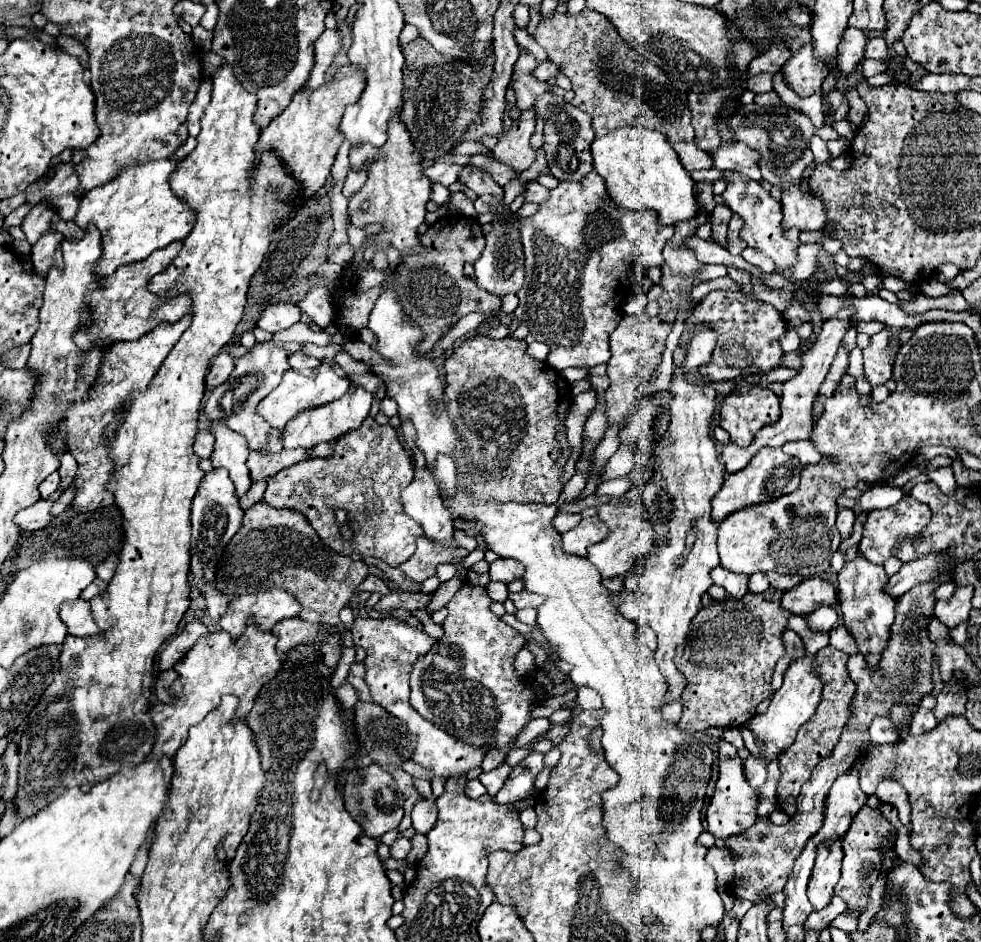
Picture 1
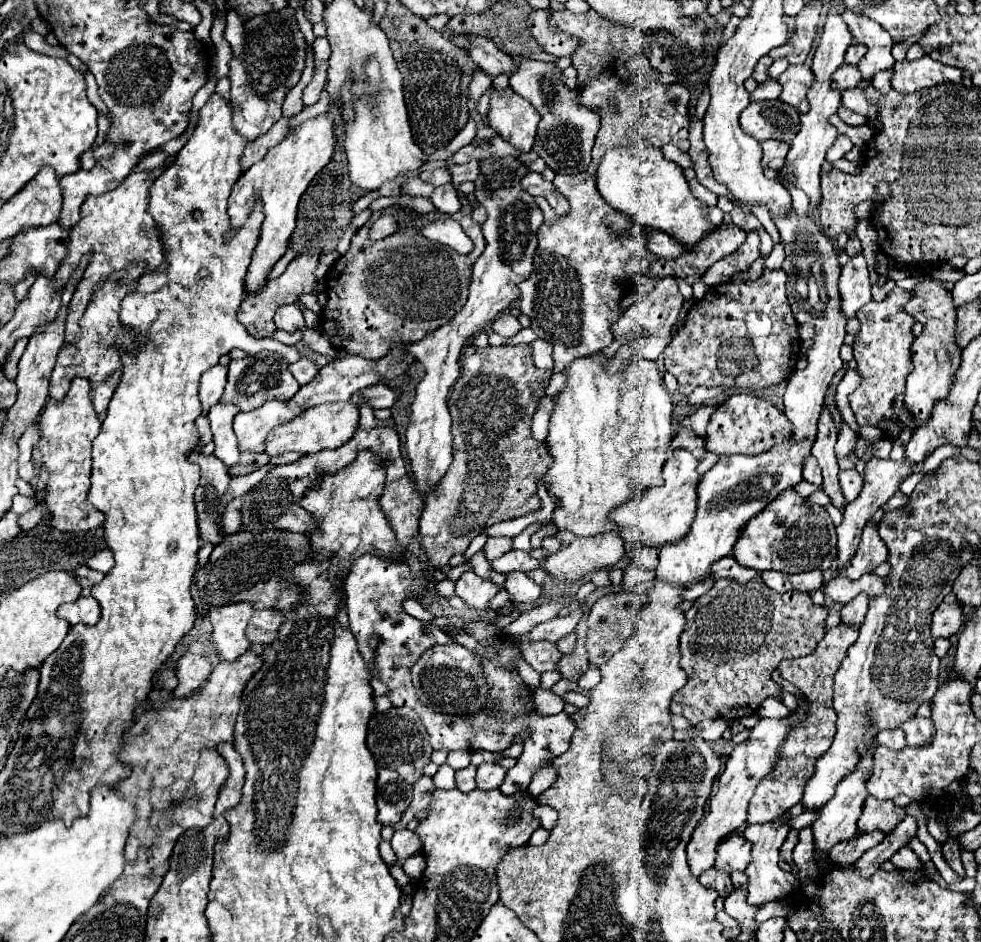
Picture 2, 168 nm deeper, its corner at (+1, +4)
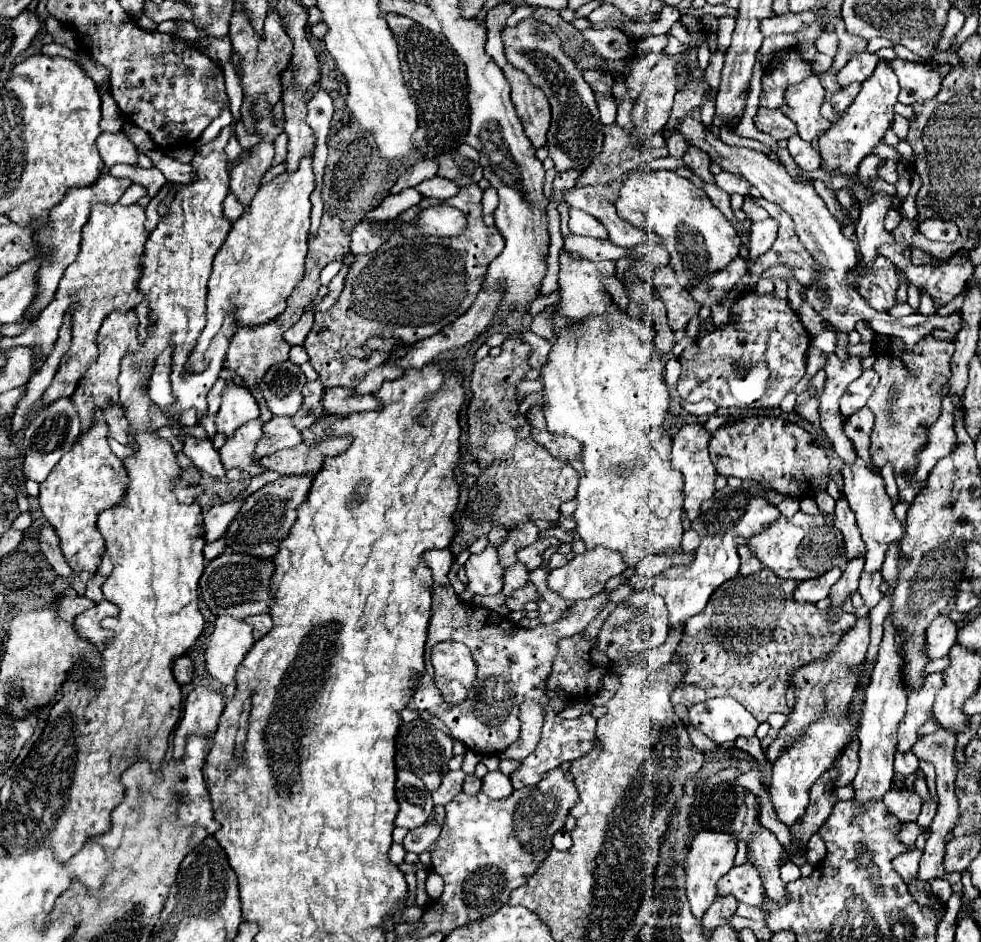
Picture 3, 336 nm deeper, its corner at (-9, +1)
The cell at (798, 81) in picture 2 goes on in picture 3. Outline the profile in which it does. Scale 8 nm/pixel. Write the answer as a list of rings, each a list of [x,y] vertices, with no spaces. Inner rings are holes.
[[[810,75],[806,81],[786,87],[786,103],[780,107],[784,115],[788,115],[796,127],[798,135],[804,141],[818,139],[827,131],[832,123],[820,115],[820,107],[824,101],[824,87],[820,85],[818,75]]]

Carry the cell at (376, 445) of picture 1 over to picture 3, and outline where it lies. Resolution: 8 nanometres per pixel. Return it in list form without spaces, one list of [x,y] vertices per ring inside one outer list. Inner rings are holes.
[[[282,475],[280,479],[264,485],[256,493],[248,495],[244,507],[228,527],[228,549],[256,557],[272,557],[280,545],[280,533],[286,535],[296,521],[296,503],[306,501],[306,493],[312,487],[314,475]]]

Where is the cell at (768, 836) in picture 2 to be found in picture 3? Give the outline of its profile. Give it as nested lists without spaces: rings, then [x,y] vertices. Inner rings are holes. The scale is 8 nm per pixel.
[[[824,717],[820,721],[814,721],[806,731],[806,735],[798,743],[794,743],[788,751],[784,751],[780,759],[774,763],[774,775],[772,775],[768,795],[776,817],[786,827],[794,827],[798,817],[806,811],[806,803],[810,803],[810,787],[816,783],[822,771],[832,767],[834,757],[844,749],[852,731],[854,731],[854,723],[850,717],[844,719]]]

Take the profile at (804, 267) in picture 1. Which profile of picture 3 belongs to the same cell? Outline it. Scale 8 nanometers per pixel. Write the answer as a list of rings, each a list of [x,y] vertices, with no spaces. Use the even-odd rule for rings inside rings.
[[[744,291],[732,305],[726,325],[704,339],[696,339],[694,345],[680,353],[682,375],[678,395],[688,403],[712,399],[718,407],[778,407],[804,377],[808,347],[810,335],[786,299],[774,293],[758,295],[756,291]]]

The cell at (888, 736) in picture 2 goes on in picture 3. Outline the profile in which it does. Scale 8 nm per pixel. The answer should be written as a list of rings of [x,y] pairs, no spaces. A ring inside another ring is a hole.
[[[896,751],[896,761],[894,761],[894,771],[896,773],[902,773],[904,777],[908,777],[916,769],[918,769],[918,757],[912,751],[908,751],[908,753]]]

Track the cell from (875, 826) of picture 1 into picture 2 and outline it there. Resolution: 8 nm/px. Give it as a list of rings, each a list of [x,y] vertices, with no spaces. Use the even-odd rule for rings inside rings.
[[[868,796],[862,816],[858,820],[858,828],[862,832],[884,830],[886,834],[890,834],[904,816],[904,808],[896,806],[892,800],[878,800],[874,796]]]

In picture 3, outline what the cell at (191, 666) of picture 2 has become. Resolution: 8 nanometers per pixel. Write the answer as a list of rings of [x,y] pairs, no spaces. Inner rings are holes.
[[[202,685],[188,695],[184,703],[184,715],[174,733],[174,757],[182,757],[186,735],[190,733],[210,735],[212,731],[216,731],[218,719],[224,711],[224,703],[226,701],[222,693]]]

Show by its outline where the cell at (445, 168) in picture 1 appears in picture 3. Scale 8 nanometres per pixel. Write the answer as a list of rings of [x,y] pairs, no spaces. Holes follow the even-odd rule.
[[[438,175],[432,177],[432,179],[426,179],[422,183],[418,183],[416,189],[424,197],[436,197],[436,199],[450,199],[450,197],[454,197],[460,191],[460,187],[454,181],[438,177]]]

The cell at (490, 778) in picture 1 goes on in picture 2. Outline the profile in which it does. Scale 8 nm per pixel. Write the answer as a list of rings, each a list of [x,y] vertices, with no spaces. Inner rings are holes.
[[[486,762],[486,764],[478,766],[476,782],[478,782],[480,790],[494,790],[494,788],[500,788],[504,776],[506,776],[506,770],[500,764]]]

